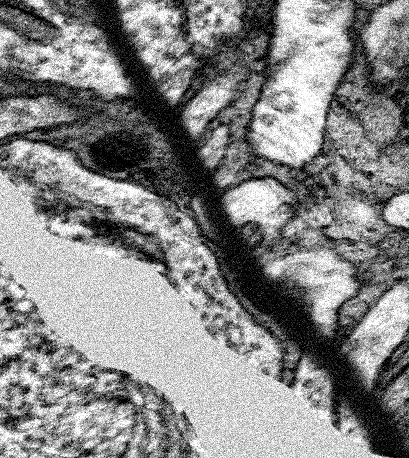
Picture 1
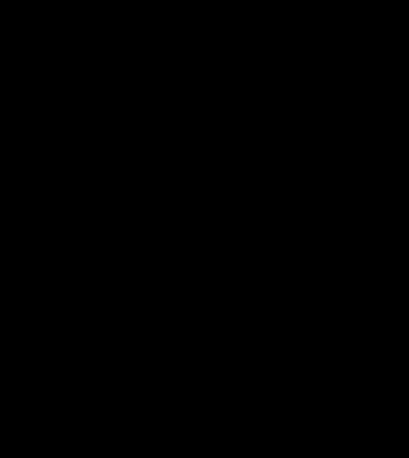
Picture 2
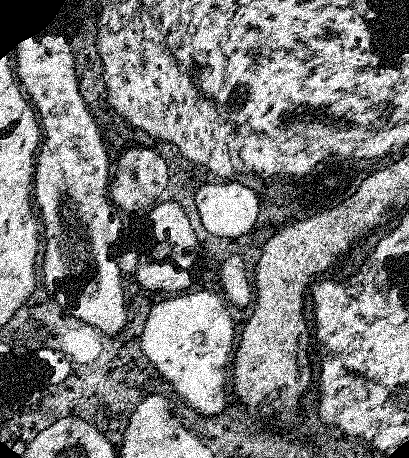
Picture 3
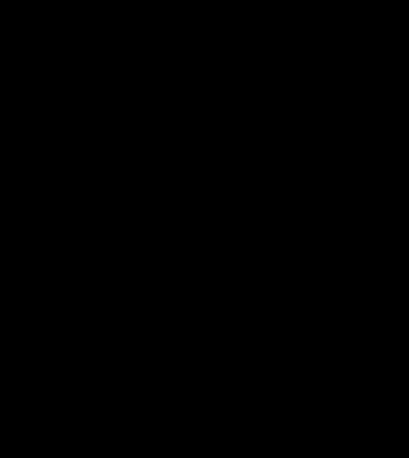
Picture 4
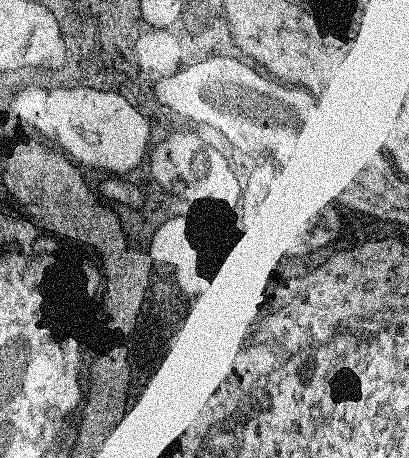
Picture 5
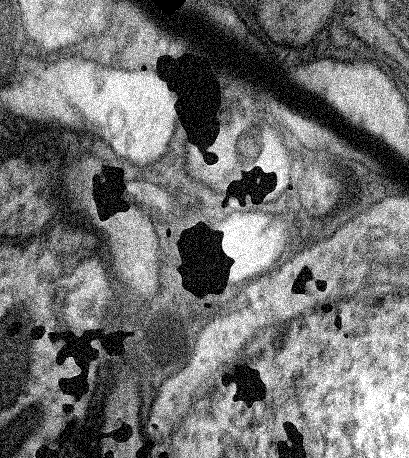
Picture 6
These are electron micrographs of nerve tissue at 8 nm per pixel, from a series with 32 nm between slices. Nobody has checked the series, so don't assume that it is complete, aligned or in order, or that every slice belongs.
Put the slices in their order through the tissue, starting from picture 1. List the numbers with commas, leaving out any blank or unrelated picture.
1, 6, 5, 3

